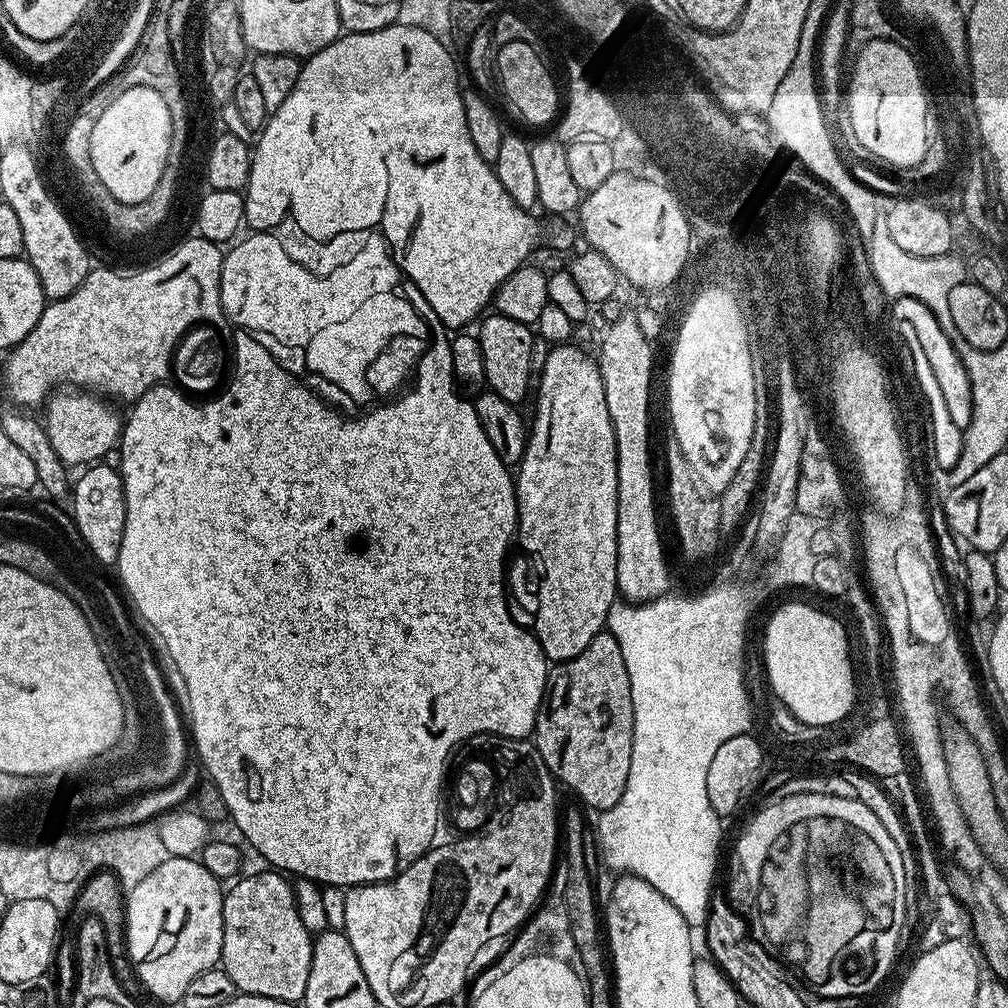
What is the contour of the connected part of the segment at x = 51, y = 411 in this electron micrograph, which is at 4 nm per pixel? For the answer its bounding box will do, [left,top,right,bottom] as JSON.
[42,390,122,466]

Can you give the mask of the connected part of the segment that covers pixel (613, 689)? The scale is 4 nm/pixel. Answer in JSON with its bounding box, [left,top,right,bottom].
[534,630,633,810]

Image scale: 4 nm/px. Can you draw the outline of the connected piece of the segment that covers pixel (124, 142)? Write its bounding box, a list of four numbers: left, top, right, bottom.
[89,86,174,205]

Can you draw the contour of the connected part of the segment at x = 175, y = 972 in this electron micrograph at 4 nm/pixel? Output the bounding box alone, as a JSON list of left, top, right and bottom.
[127,856,224,1001]

